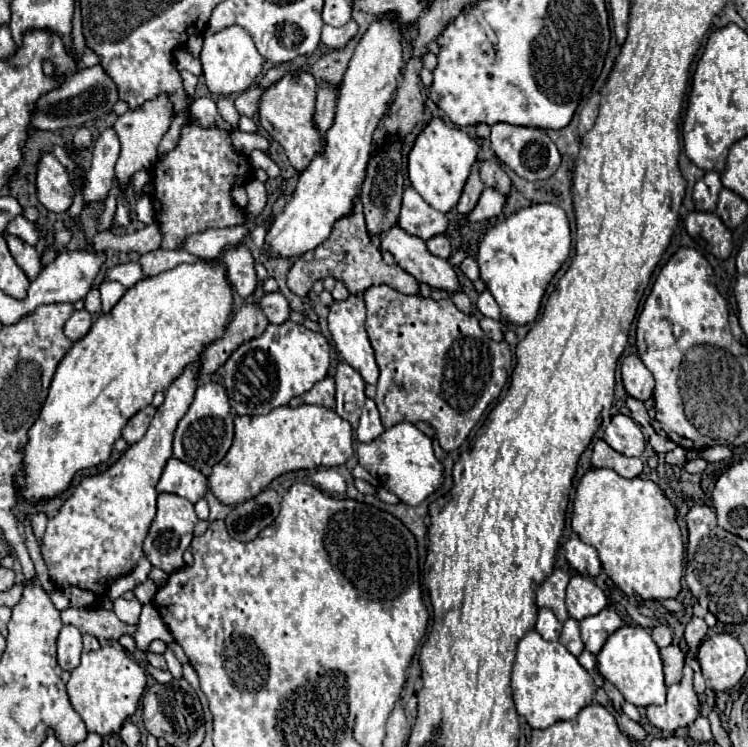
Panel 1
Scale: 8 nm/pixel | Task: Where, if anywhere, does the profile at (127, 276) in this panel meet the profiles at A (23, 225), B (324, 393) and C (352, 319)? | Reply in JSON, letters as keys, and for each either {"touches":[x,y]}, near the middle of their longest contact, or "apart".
{"A":"apart","B":"apart","C":"apart"}

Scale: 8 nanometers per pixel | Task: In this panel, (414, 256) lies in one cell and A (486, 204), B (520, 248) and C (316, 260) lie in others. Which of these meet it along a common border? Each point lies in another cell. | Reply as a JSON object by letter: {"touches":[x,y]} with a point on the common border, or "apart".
{"A":"apart","B":"apart","C":{"touches":[407,272]}}

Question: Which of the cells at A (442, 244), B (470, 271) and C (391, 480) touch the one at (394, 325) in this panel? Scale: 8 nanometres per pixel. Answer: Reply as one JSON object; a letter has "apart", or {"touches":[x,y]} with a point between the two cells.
{"A":"apart","B":"apart","C":{"touches":[400,422]}}

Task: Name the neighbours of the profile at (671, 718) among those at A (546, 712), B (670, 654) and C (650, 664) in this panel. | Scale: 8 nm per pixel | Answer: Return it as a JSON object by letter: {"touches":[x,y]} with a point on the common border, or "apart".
{"A":"apart","B":{"touches":[679,679]},"C":{"touches":[659,704]}}

